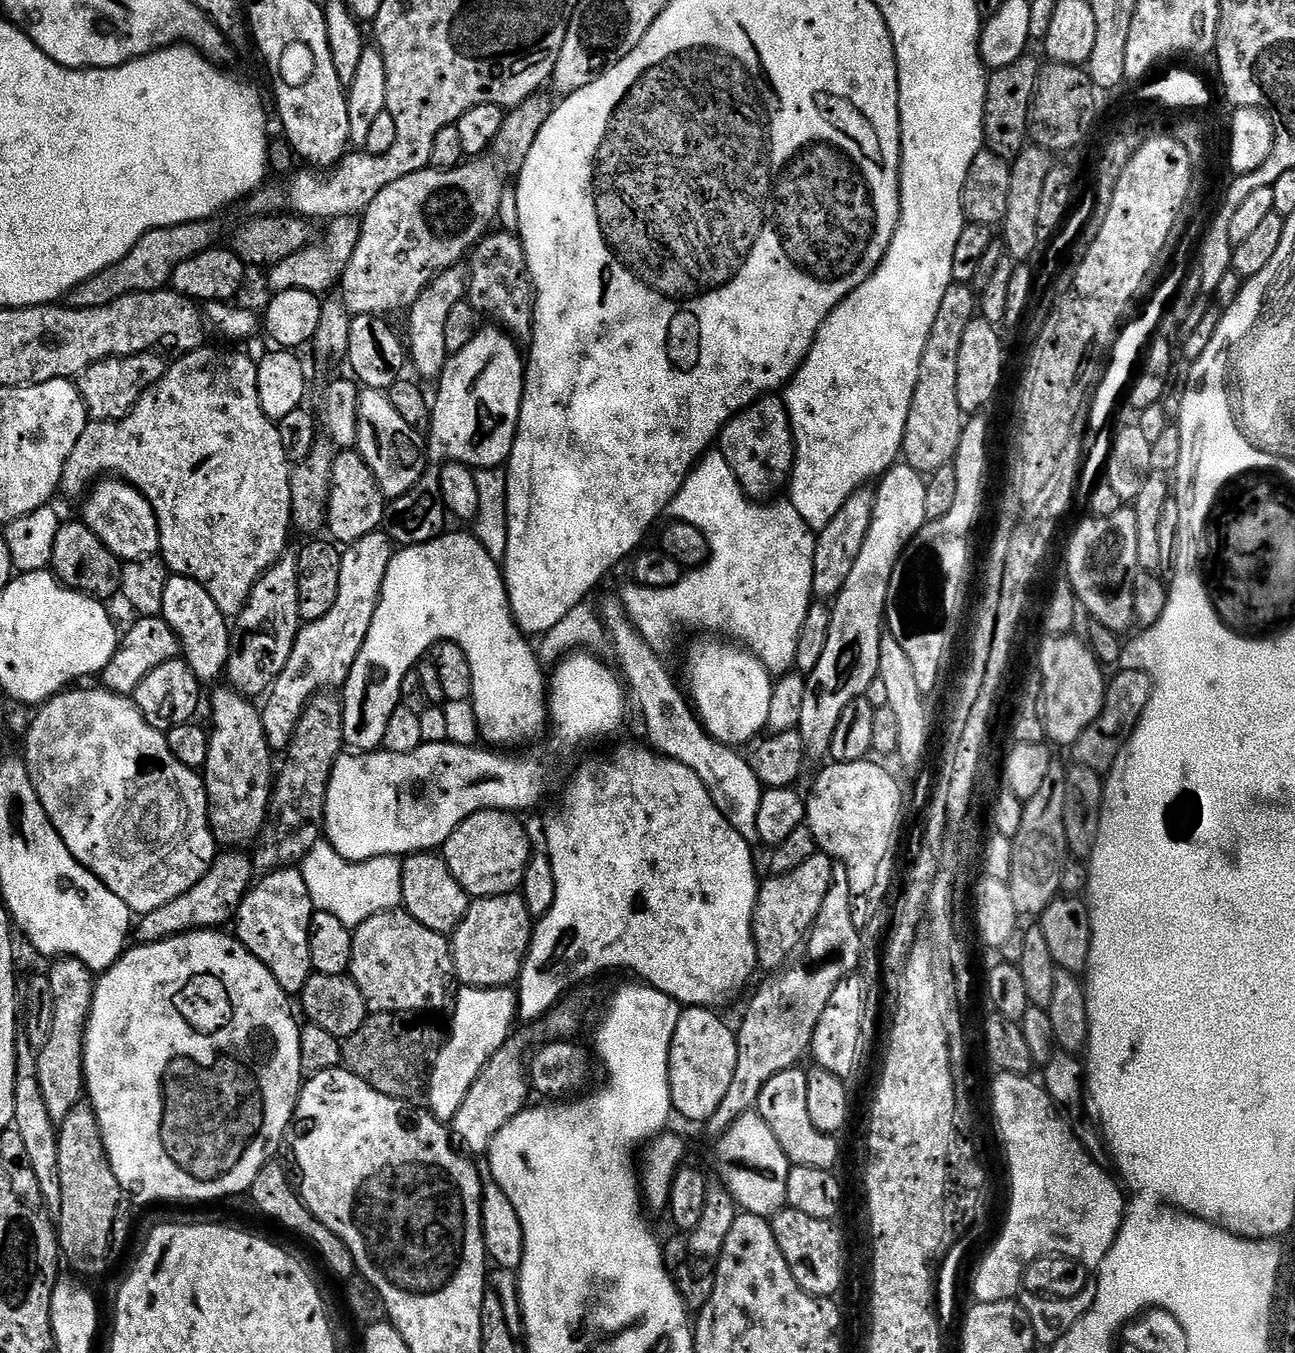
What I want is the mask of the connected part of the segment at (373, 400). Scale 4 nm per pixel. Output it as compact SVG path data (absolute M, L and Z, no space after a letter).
M366 390L361 393L360 426L356 448L360 456L374 470L374 478L389 501L405 496L411 488L429 471L428 448L425 437L410 430L410 426L390 406L387 395L380 390Z

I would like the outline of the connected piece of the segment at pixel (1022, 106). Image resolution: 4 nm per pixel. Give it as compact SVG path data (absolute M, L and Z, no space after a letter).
M1025 54L1018 62L1010 62L1010 66L995 69L989 75L984 103L984 142L987 151L998 154L998 158L1014 161L1029 143L1032 97L1041 71L1042 64L1032 54Z

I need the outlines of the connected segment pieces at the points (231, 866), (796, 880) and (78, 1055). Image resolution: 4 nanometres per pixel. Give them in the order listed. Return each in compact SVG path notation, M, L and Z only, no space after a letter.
M217 855L215 862L210 866L210 870L206 870L206 874L202 878L198 878L198 882L194 882L194 886L190 886L190 890L186 890L186 894L174 898L174 902L166 902L166 906L158 906L158 910L150 910L139 917L134 928L135 939L142 944L153 944L154 942L169 940L171 936L182 936L186 932L220 930L231 925L236 919L237 910L242 906L245 894L250 891L254 884L254 879L252 880L253 861L249 857L248 861L244 856L247 855Z
M817 854L814 858L802 862L798 870L790 870L790 874L772 876L761 883L752 919L752 937L756 943L756 958L761 969L783 969L789 963L787 960L795 954L796 947L800 943L801 947L809 939L812 925L822 910L822 902L826 894L834 888L832 868L834 862L829 856Z
M60 958L55 961L52 972L47 973L50 990L54 990L54 1026L50 1042L39 1049L38 1080L46 1098L47 1109L54 1121L62 1121L70 1110L81 1103L86 1092L84 1079L84 1033L88 1026L88 1016L92 1013L92 999L96 994L94 973L75 958Z

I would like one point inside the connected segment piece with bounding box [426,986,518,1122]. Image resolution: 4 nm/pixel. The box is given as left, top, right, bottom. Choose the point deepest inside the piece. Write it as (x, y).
(482, 1023)

